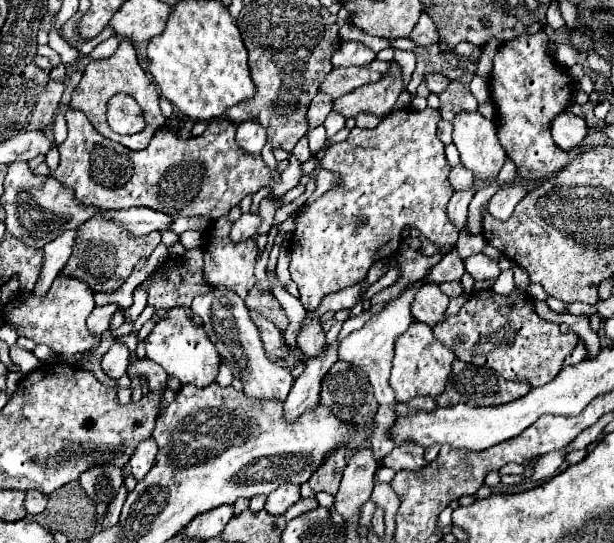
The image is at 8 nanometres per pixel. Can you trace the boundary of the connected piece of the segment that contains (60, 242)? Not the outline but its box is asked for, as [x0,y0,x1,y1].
[34,228,78,296]

